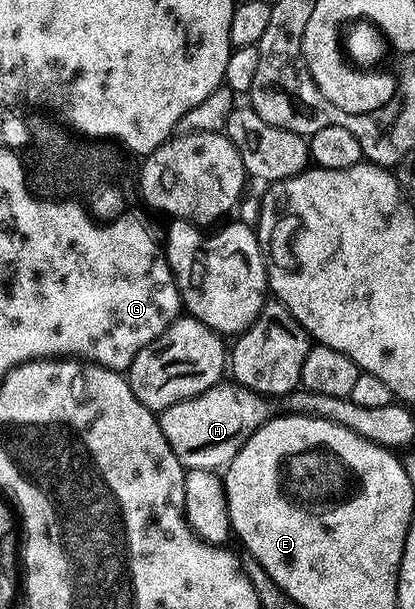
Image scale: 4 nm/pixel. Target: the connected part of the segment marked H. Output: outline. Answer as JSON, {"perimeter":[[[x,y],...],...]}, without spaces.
{"perimeter":[[[222,382],[203,390],[203,394],[175,402],[159,414],[161,429],[175,450],[175,458],[186,468],[224,470],[235,454],[271,415],[266,399],[236,382]]]}

